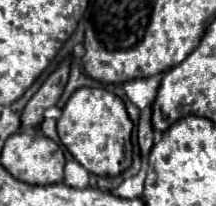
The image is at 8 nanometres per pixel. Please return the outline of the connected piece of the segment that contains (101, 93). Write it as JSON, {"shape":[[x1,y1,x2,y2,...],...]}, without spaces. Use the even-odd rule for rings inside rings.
{"shape":[[103,87,77,89,63,107,63,115,57,121,61,143,75,157,75,161,79,161,89,173,99,177,115,177,129,169,133,155,131,131,133,121,127,115,123,99]]}

